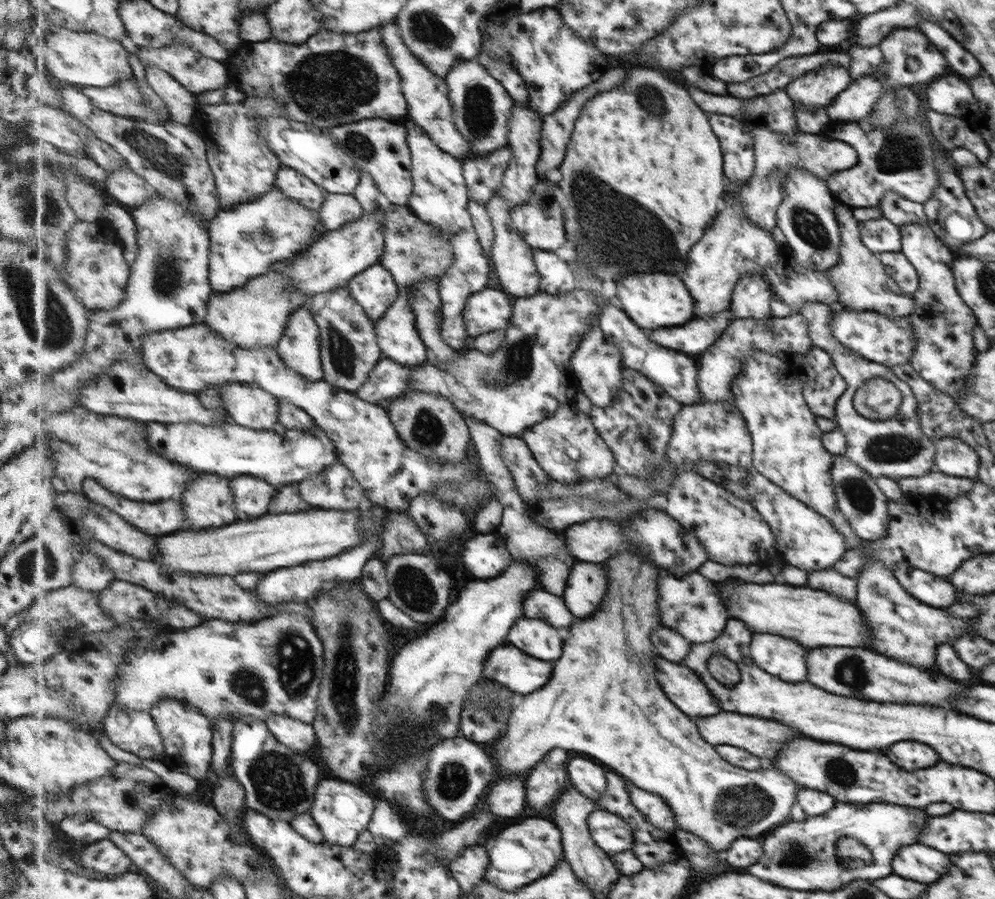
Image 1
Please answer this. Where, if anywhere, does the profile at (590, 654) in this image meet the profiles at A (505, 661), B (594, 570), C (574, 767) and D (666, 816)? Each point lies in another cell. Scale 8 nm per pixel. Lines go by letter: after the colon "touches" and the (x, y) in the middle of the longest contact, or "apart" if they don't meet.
A: touches (544, 685)
B: touches (606, 594)
C: touches (592, 759)
D: touches (661, 796)

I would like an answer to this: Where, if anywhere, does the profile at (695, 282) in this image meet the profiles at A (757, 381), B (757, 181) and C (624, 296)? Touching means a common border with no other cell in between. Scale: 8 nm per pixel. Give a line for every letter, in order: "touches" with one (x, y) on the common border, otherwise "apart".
A: apart
B: touches (745, 214)
C: touches (690, 294)

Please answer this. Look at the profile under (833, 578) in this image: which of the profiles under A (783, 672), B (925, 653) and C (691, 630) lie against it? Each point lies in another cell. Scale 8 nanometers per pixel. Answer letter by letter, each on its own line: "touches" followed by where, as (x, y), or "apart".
A: apart
B: touches (856, 590)
C: apart

